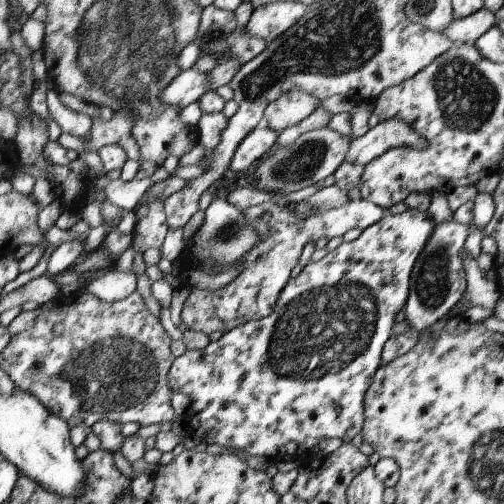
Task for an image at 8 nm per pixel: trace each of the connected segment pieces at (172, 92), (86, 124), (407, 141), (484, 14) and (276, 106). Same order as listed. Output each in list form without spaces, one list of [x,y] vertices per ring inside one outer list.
[[[185,70],[179,72],[169,84],[161,86],[159,90],[159,102],[169,104],[173,108],[185,108],[191,102],[197,102],[201,94],[205,94],[207,88],[207,74],[201,74],[197,70]]]
[[[57,92],[47,94],[47,110],[49,110],[49,116],[61,128],[61,134],[71,134],[71,136],[81,136],[81,138],[87,136],[93,120],[85,114],[77,114],[73,110],[65,108],[57,96],[59,96]]]
[[[387,118],[351,142],[345,162],[367,166],[371,160],[387,154],[393,148],[413,148],[421,152],[427,148],[427,140],[407,122],[399,118]]]
[[[481,8],[475,14],[463,18],[463,20],[453,20],[443,34],[453,42],[453,44],[475,44],[487,30],[495,26],[495,14]]]
[[[287,92],[287,94],[281,94],[275,102],[267,104],[263,116],[267,120],[267,128],[281,134],[283,130],[305,120],[319,104],[321,100],[311,94]]]

